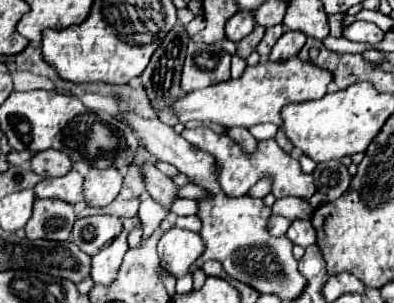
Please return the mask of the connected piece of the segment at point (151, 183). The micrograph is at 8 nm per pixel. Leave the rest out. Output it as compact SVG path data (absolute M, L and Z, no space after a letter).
M146 162L142 168L140 168L140 174L144 178L144 184L146 184L146 192L156 200L160 202L162 206L170 208L170 204L176 200L176 190L178 186L172 184L172 180L168 176L164 176L160 170L154 168L154 164Z

